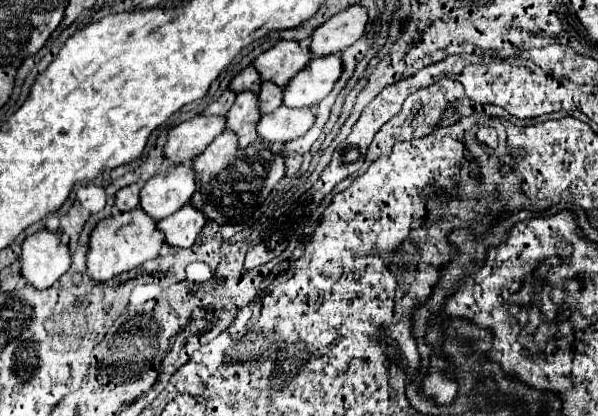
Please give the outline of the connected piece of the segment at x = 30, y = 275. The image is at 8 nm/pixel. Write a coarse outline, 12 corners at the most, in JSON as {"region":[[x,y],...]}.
{"region":[[40,229],[22,243],[20,275],[52,287],[70,267],[58,231]]}

